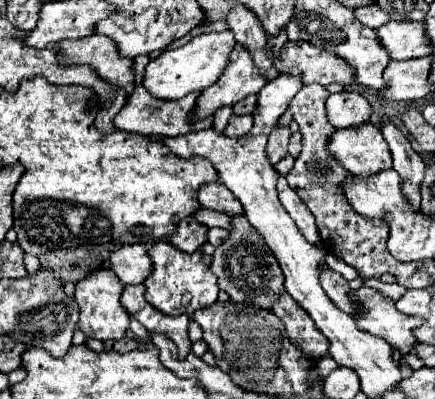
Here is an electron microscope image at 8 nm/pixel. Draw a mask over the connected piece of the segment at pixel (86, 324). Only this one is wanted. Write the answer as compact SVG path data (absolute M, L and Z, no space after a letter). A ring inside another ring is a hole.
M95 269L85 279L75 283L75 301L79 305L79 329L93 339L121 339L129 329L129 315L121 307L119 297L123 291L123 283L111 269Z

